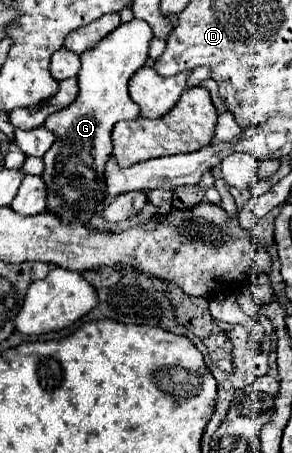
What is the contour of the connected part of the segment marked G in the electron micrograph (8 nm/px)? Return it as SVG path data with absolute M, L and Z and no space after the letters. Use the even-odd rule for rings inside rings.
M131 19L129 23L121 23L117 29L113 29L109 35L105 35L95 47L87 49L81 55L81 71L77 75L79 79L79 95L77 99L67 105L65 109L49 115L45 119L45 127L51 129L57 135L57 141L53 147L45 153L45 171L43 171L43 181L47 185L47 211L55 211L63 221L73 221L81 219L83 223L89 223L91 215L103 205L105 195L105 161L111 155L111 131L113 125L121 119L135 119L139 115L139 105L133 103L127 91L127 83L133 77L137 69L141 69L149 57L149 45L153 39L153 29L149 23L143 19Z

